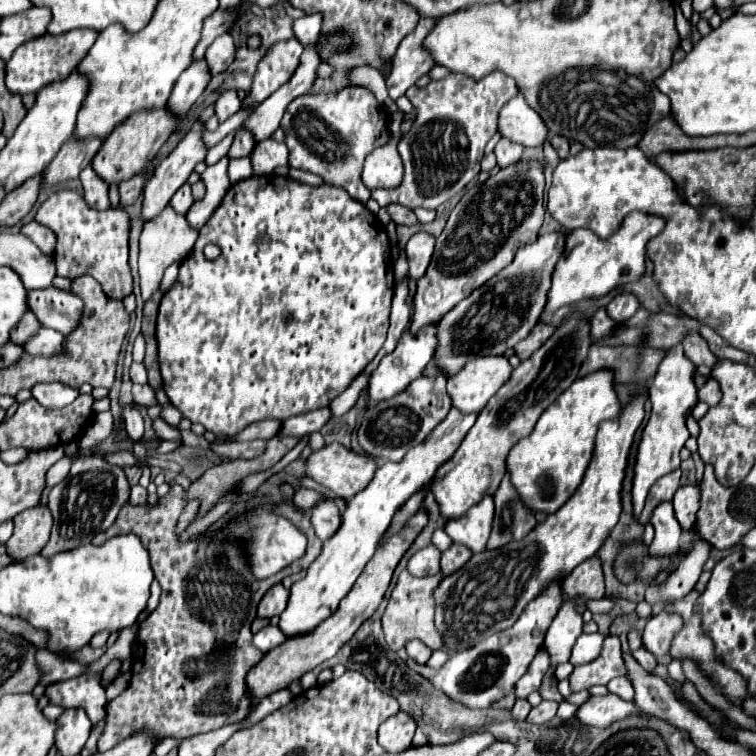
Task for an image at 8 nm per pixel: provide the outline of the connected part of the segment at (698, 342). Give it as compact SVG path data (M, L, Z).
M687 333L681 343L683 343L683 349L685 349L685 355L695 365L707 365L707 367L713 367L715 365L717 357L709 351L707 341L699 333Z

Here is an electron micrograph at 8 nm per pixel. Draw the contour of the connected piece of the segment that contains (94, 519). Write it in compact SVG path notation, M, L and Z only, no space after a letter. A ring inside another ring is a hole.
M99 455L77 459L71 465L69 475L61 483L57 483L49 493L47 505L53 513L53 531L41 555L53 557L55 553L91 543L91 539L97 533L113 525L121 505L129 501L129 491L131 491L131 485L121 467L105 463Z

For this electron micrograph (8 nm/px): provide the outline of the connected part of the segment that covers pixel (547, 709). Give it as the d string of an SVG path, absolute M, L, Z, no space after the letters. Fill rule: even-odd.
M541 701L537 707L531 709L531 713L527 717L527 723L537 723L537 725L547 723L555 717L555 713L557 713L557 703L555 701Z

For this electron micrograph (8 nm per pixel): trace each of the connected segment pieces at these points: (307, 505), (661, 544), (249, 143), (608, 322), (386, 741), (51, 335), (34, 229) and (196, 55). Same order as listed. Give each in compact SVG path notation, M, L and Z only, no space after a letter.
M301 487L301 489L297 489L297 493L295 493L295 505L299 505L301 509L305 509L305 511L309 511L315 503L319 503L321 501L321 497L319 497L319 493L317 491L313 491L313 489L305 489L305 487Z
M661 503L651 517L651 523L655 527L655 539L649 545L651 557L671 557L679 551L679 537L681 527L673 515L671 503Z
M239 127L237 133L235 133L235 139L233 139L233 145L231 145L231 149L229 149L227 155L231 159L235 159L235 157L247 157L247 155L251 155L253 147L255 147L253 133L249 133L249 129L245 129L245 127Z
M597 307L593 317L591 317L591 335L593 337L609 335L613 327L615 327L615 321L607 315L607 309L605 307Z
M399 711L379 727L379 743L387 753L401 753L403 749L411 747L415 729L417 725L413 717L409 717L405 711Z
M41 329L35 337L31 337L25 343L25 351L37 357L57 357L57 353L63 353L65 337L53 329Z
M31 221L31 223L23 225L21 233L27 235L43 253L53 255L53 249L55 249L55 233L51 229L45 229L41 223Z
M217 9L213 15L209 15L203 21L203 29L201 29L201 41L197 43L197 49L193 49L193 59L201 59L205 55L205 49L213 43L215 37L219 37L221 33L225 33L225 27L231 19L235 19L239 13L239 9L235 11L223 11Z

